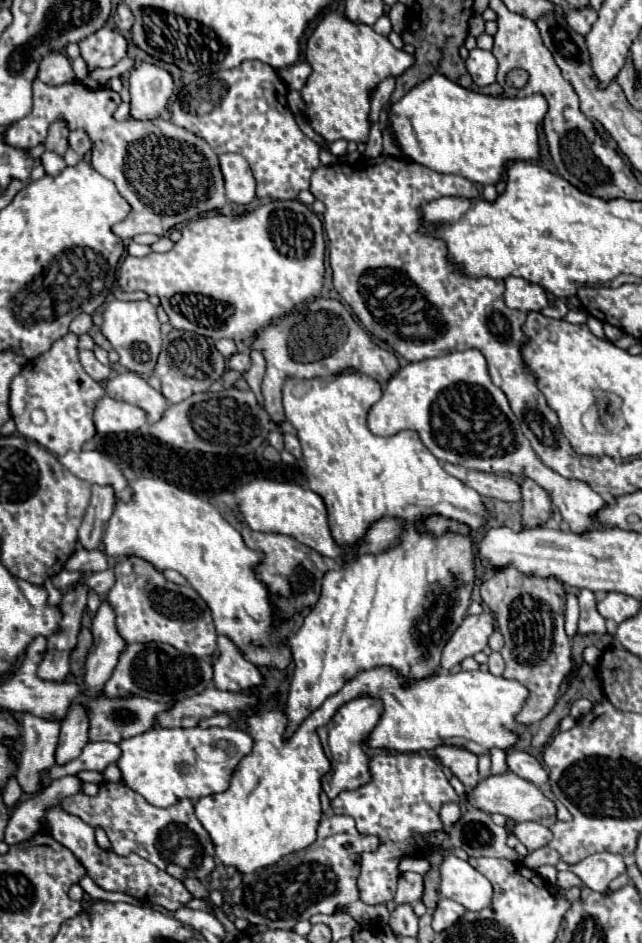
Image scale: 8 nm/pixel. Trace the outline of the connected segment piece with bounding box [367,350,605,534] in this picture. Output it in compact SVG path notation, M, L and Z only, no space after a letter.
M479 350L409 362L383 388L381 400L371 408L369 428L377 436L395 436L401 430L419 432L423 444L441 462L497 474L517 474L543 486L571 532L583 534L599 526L595 514L605 502L585 482L569 480L547 468L533 452L509 408L505 394L491 382L485 356Z

